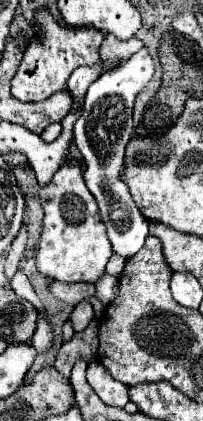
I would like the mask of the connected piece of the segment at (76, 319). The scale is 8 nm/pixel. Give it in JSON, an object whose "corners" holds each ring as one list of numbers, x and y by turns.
{"corners":[[81,302,73,308,73,312,69,314,69,322,73,326,75,332,81,332,89,326,89,322,93,320,93,306,89,302]]}

